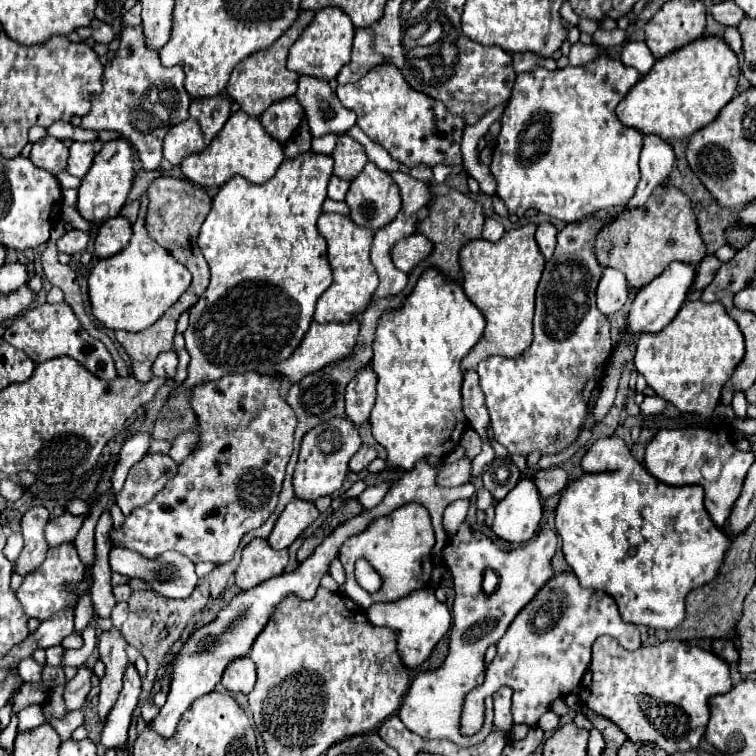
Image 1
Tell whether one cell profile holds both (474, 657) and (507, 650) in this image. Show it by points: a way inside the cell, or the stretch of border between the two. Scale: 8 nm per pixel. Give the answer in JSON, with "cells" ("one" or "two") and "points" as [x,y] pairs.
{"cells":"two","points":[[496,645],[504,636],[506,630],[512,625],[514,618],[531,601]]}

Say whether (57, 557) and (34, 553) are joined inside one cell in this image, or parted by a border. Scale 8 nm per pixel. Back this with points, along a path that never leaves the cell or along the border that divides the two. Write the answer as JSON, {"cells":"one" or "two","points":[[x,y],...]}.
{"cells":"two","points":[[24,577],[28,572],[32,572],[34,568],[38,568],[44,562],[46,554],[51,547]]}

